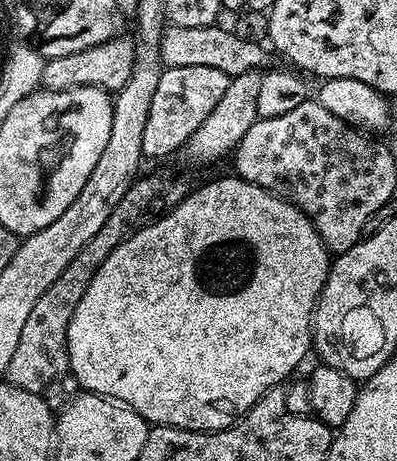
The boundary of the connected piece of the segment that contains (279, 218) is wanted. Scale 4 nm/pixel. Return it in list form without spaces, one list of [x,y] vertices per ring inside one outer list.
[[[238,176],[230,177],[215,178],[204,186],[196,185],[187,198],[181,200],[181,204],[128,234],[121,244],[117,244],[117,248],[113,248],[113,252],[109,252],[109,256],[105,256],[93,280],[89,280],[89,288],[85,288],[85,296],[81,296],[81,304],[77,304],[73,312],[73,320],[69,320],[69,373],[79,381],[84,391],[102,394],[104,398],[123,403],[130,410],[139,413],[148,424],[176,426],[179,430],[200,432],[234,426],[249,412],[249,408],[253,408],[253,404],[257,404],[257,400],[261,400],[266,390],[286,383],[292,377],[290,374],[302,364],[307,350],[309,354],[313,346],[311,315],[319,302],[327,273],[331,270],[332,255],[305,212],[301,212],[284,198],[270,194],[265,188],[257,188],[257,184],[249,184]]]

